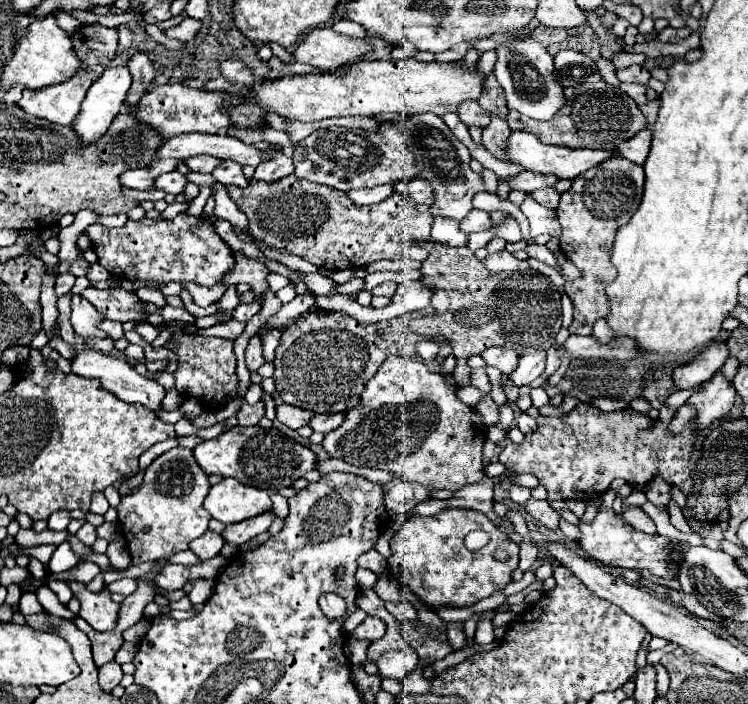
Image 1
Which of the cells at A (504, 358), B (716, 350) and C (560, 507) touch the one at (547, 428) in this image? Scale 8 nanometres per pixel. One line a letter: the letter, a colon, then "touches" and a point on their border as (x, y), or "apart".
A: apart
B: touches (710, 378)
C: touches (558, 499)

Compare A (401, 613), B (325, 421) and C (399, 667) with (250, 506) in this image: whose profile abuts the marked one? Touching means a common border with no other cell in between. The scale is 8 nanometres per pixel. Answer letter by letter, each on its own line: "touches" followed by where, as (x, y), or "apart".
A: apart
B: apart
C: apart

